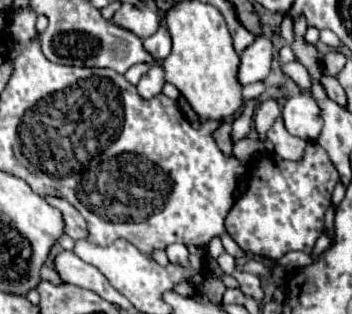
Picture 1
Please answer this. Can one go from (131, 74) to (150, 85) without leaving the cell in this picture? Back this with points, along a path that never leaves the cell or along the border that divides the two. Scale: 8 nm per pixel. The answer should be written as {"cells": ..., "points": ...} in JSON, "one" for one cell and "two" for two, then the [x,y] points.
{"cells":"two","points":[[136,85],[137,82],[139,82],[139,80],[154,65],[157,64]]}

